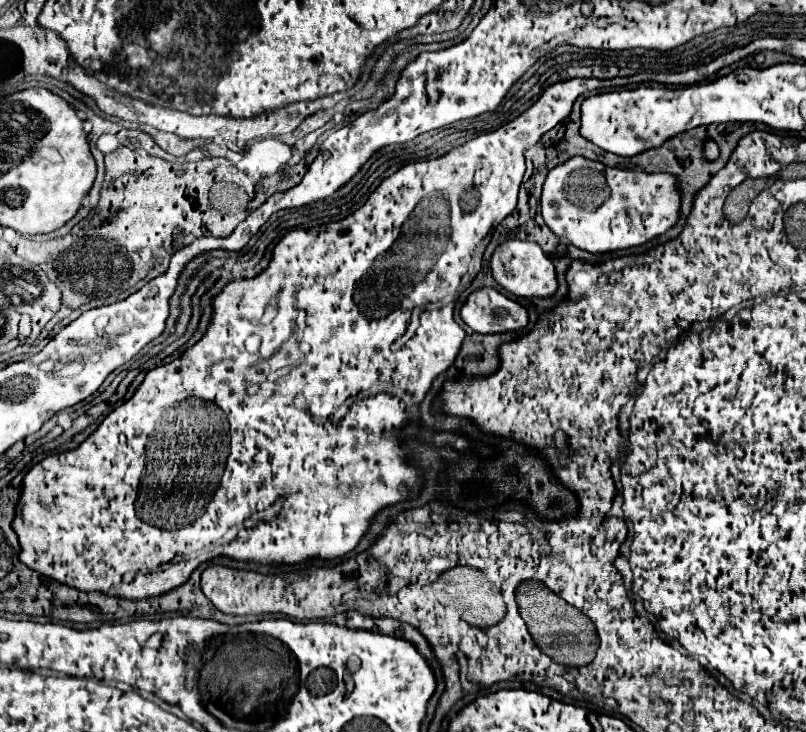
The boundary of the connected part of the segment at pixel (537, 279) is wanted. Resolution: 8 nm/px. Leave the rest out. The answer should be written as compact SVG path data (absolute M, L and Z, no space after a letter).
M506 240L502 242L490 260L490 268L492 268L492 276L494 280L506 290L512 292L516 296L552 296L558 282L556 282L556 272L554 272L554 264L552 260L542 252L542 248L538 248L532 241L522 240Z

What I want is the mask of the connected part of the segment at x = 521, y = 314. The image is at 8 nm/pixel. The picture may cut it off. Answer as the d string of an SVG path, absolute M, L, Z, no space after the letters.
M480 288L472 292L464 302L460 316L464 324L480 334L518 330L528 324L526 310L494 288Z

